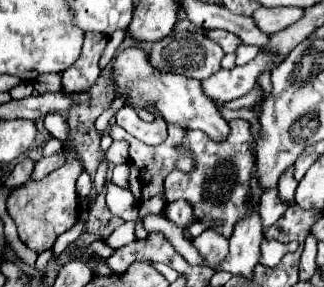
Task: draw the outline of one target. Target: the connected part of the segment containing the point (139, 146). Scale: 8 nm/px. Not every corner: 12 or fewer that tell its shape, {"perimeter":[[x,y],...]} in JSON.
{"perimeter":[[119,125],[109,133],[129,149],[129,191],[135,201],[163,195],[163,179],[181,169],[187,131],[169,125],[155,147]]}

